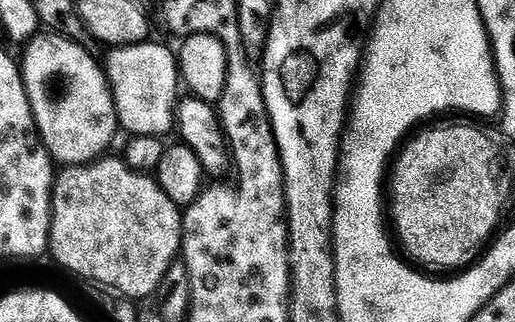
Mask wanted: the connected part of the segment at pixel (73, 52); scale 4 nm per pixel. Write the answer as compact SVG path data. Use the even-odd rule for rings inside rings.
M59 32L49 33L49 38L37 36L27 43L22 58L24 85L28 87L28 98L32 101L32 110L36 113L37 125L46 131L46 141L57 163L65 167L82 166L97 161L109 153L116 133L121 133L120 112L116 106L116 95L112 91L111 81L105 67L75 38L69 38Z

